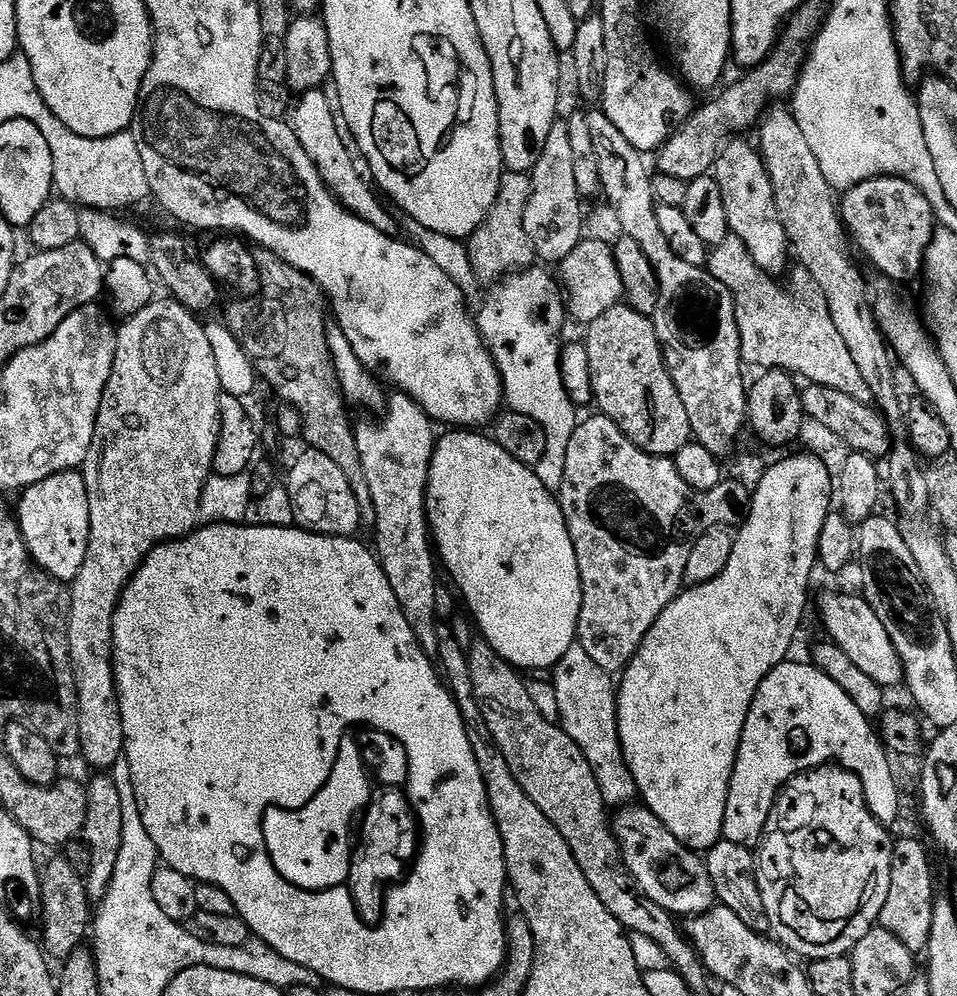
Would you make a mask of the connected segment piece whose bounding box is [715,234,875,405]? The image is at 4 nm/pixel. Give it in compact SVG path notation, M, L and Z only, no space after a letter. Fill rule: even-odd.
M728 235L718 245L718 252L720 269L715 275L734 298L738 334L742 338L740 353L745 365L760 368L756 370L782 370L804 378L807 383L842 390L842 394L857 399L862 405L875 403L870 386L859 373L846 342L835 327L822 286L808 270L793 267L787 275L786 288L755 264L737 236Z

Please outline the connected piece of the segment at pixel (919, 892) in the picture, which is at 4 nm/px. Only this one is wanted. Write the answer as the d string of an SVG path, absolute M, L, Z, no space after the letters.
M897 839L892 846L890 870L890 894L886 894L886 906L882 906L879 927L890 930L906 950L920 954L930 942L930 930L934 926L934 902L938 895L936 880L932 877L932 860L920 840Z

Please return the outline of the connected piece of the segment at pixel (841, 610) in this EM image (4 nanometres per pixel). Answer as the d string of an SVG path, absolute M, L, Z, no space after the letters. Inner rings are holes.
M824 592L820 596L820 620L828 631L827 639L837 644L846 655L861 668L866 675L874 678L880 687L891 690L905 683L904 666L894 642L890 642L890 634L886 634L886 626L882 626L882 618L874 614L870 602L863 595L851 596L848 592Z

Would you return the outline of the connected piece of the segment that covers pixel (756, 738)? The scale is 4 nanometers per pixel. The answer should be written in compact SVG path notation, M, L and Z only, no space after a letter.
M785 662L770 670L770 674L766 674L762 686L758 686L754 694L754 702L750 706L750 714L742 730L730 778L723 839L738 842L738 846L755 849L764 838L764 827L781 788L793 776L799 776L802 772L827 765L829 762L835 762L859 778L864 787L868 809L876 816L876 821L892 826L900 816L900 788L896 785L895 774L892 773L893 761L890 759L890 753L880 740L873 721L866 714L862 714L858 706L854 706L850 694L846 694L846 690L842 690L838 682L822 674L822 670L818 670L815 664L792 663Z

